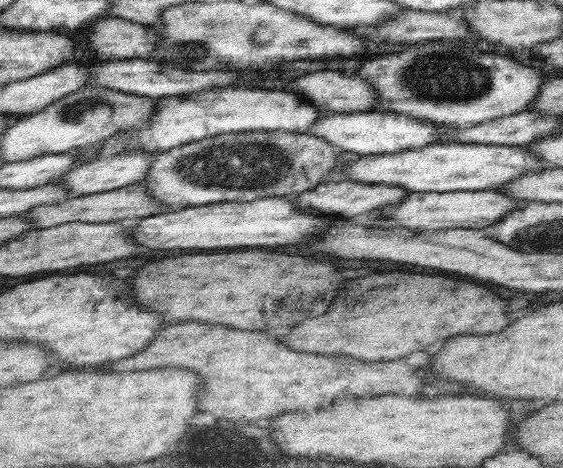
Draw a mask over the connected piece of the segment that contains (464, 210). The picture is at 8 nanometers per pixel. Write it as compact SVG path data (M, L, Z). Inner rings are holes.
M481 190L481 191L452 191L445 193L437 192L413 192L411 195L407 195L407 199L403 199L401 203L395 203L395 205L385 205L381 209L375 209L373 214L379 217L387 217L387 219L393 219L397 223L399 228L413 227L414 232L423 232L415 231L415 229L433 229L433 231L439 231L439 229L453 229L463 227L463 229L481 229L492 225L495 221L499 221L515 211L515 209L523 209L529 200L511 198L507 194L501 194L497 190Z

